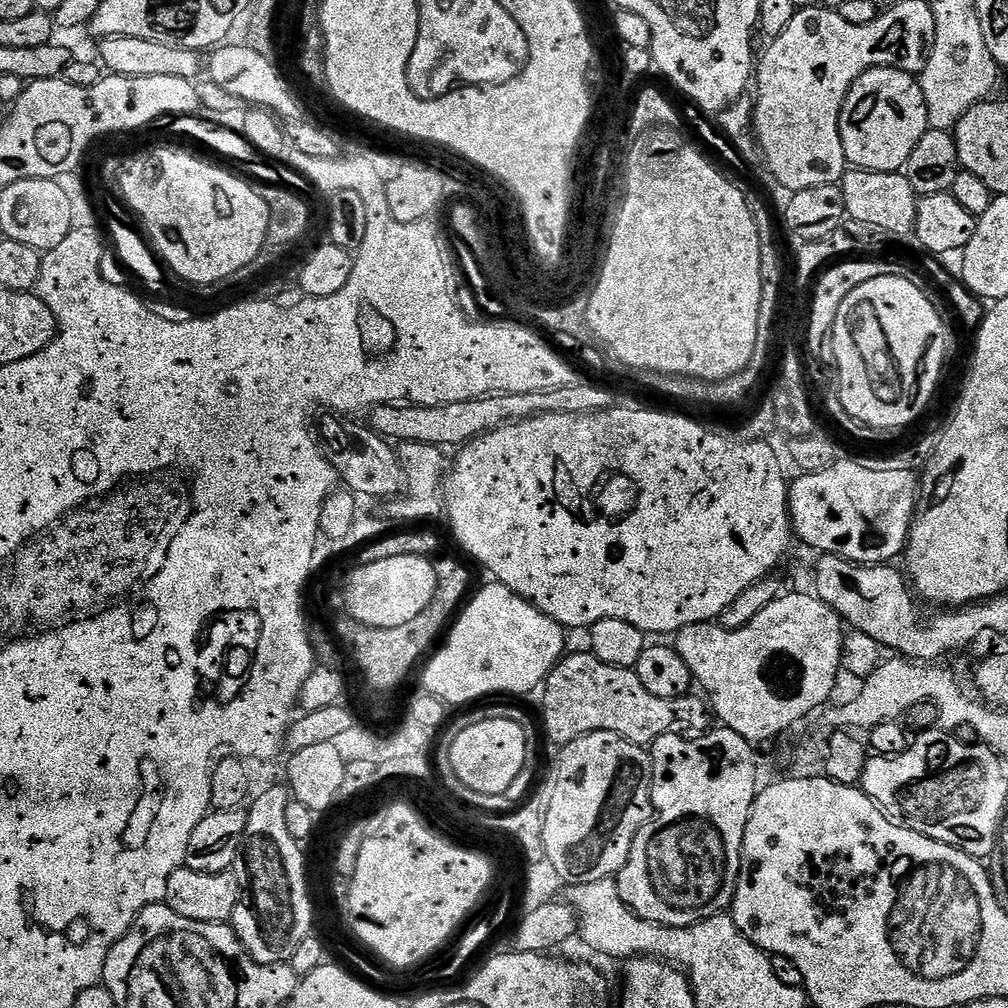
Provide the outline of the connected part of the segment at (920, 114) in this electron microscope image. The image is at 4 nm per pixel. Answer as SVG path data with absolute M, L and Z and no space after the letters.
M871 68L852 83L852 89L848 91L848 97L842 106L840 137L844 159L853 169L899 173L914 151L914 146L918 146L918 138L922 138L922 134L928 129L926 98L922 94L919 79L913 73L897 68Z

